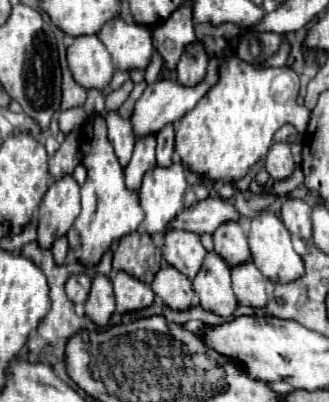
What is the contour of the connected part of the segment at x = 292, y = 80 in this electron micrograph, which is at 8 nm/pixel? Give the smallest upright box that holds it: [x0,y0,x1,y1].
[174,37,310,183]

